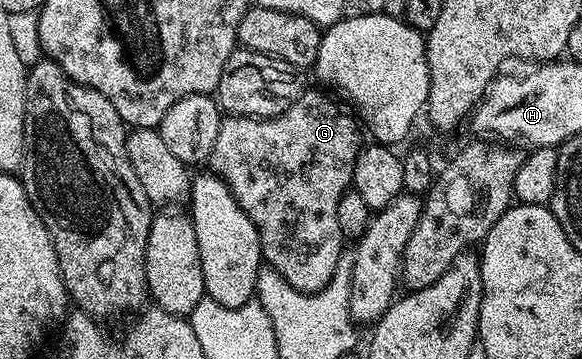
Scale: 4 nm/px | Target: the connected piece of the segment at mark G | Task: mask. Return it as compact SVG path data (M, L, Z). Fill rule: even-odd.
M304 90L298 101L272 119L225 114L220 120L218 141L214 141L214 149L206 161L207 166L212 166L211 174L228 186L240 208L254 221L260 234L263 262L273 267L291 287L307 295L316 294L328 284L340 256L345 254L346 240L342 229L338 229L338 201L352 187L354 165L362 150L362 127L357 116L347 115L331 99L331 94L320 91Z

